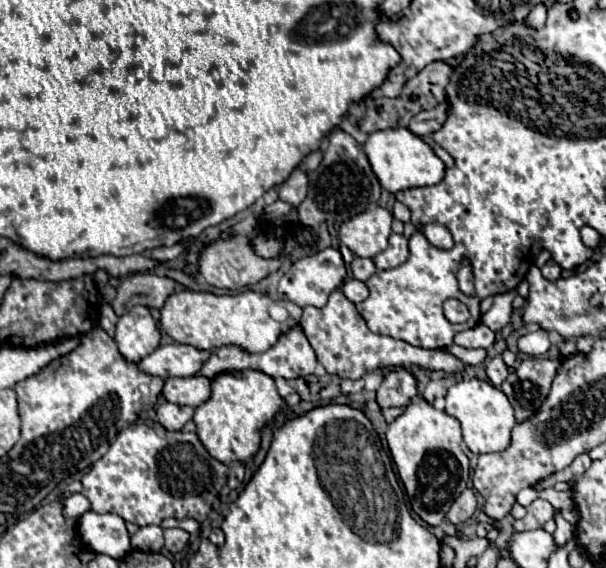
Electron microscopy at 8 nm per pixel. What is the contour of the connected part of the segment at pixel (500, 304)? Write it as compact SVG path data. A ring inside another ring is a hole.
M515 290L505 292L505 294L497 294L497 296L495 296L495 302L493 302L493 306L491 306L491 310L489 310L487 314L483 314L481 322L483 322L485 326L489 326L491 330L495 330L495 332L501 330L503 326L507 326L507 324L509 324L509 318L511 318L511 310L513 310L511 302L513 302L515 296L517 296Z

